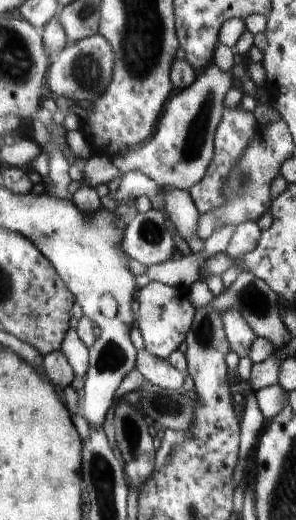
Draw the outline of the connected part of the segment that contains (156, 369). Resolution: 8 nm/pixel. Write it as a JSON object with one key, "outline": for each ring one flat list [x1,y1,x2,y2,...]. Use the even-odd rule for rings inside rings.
{"outline":[[147,350,139,352,139,364,137,364,139,374,153,386,167,388,167,390,177,390,183,392,183,382,189,378,189,372,181,372,169,364,169,360,161,360]]}

